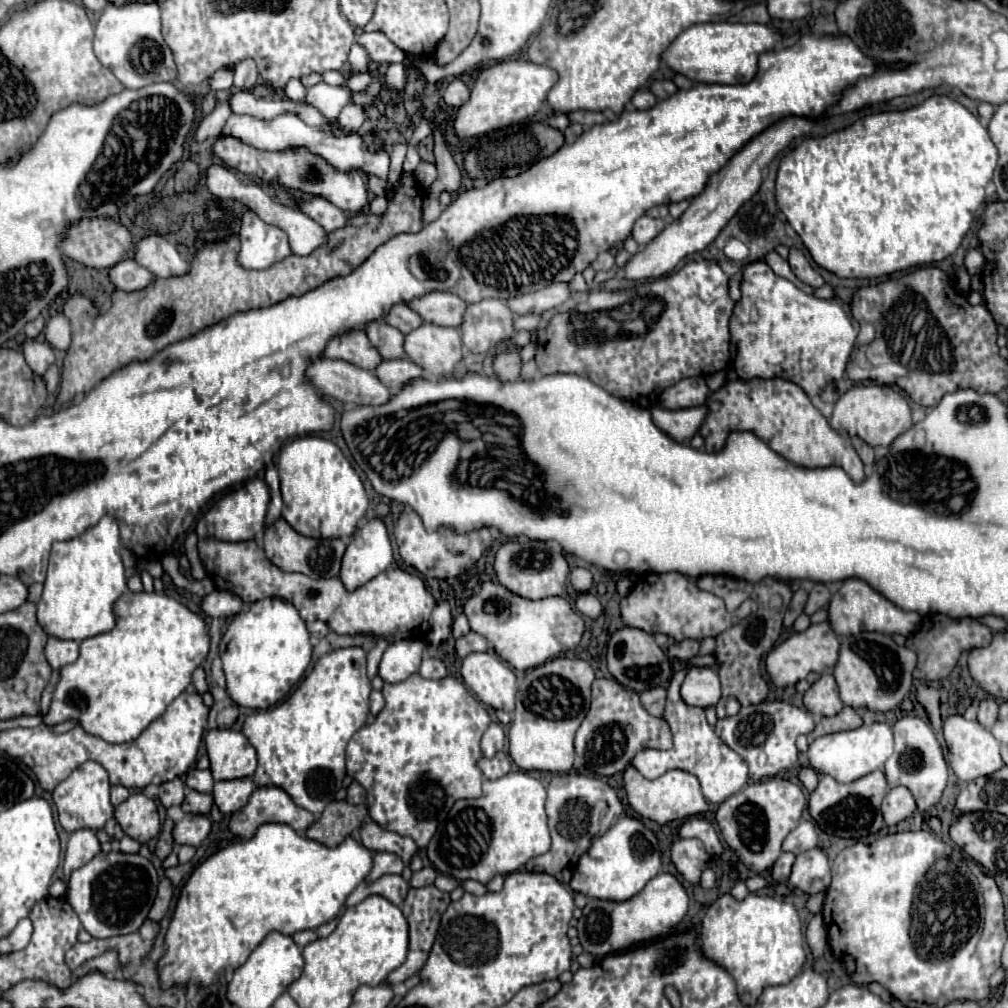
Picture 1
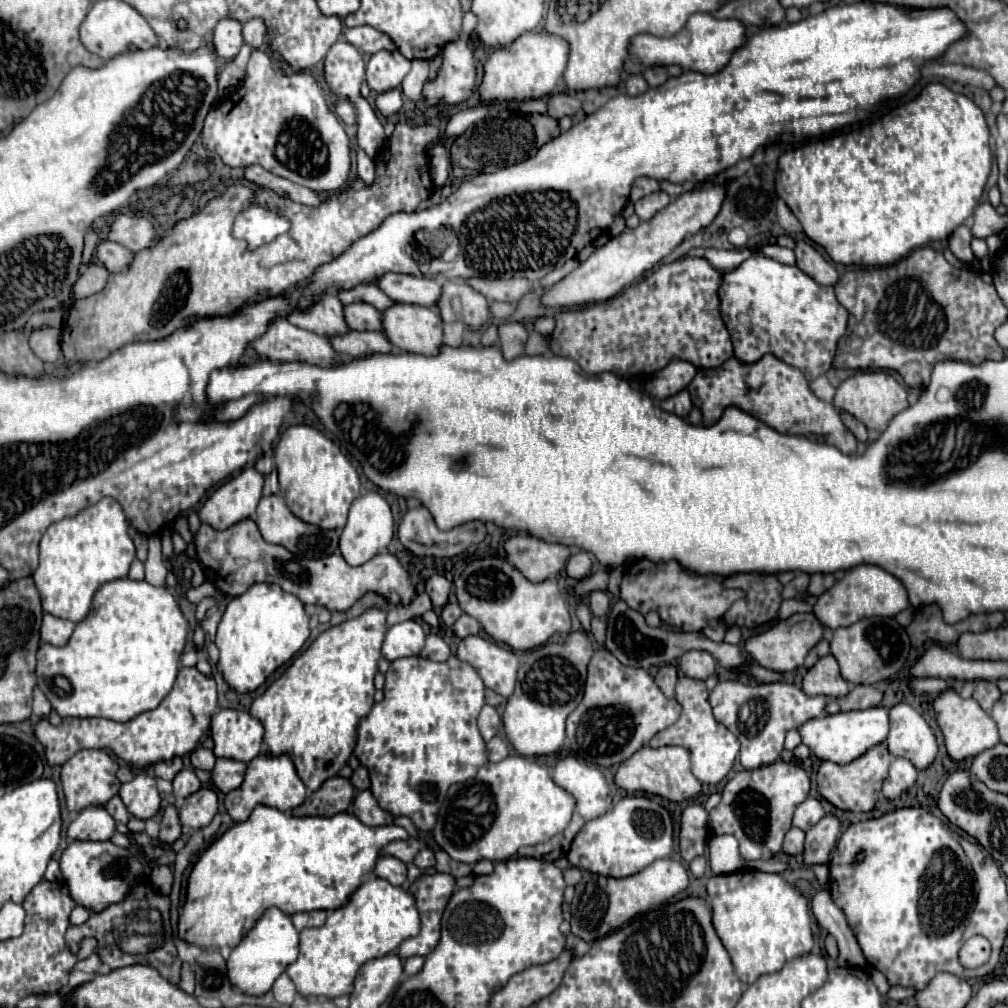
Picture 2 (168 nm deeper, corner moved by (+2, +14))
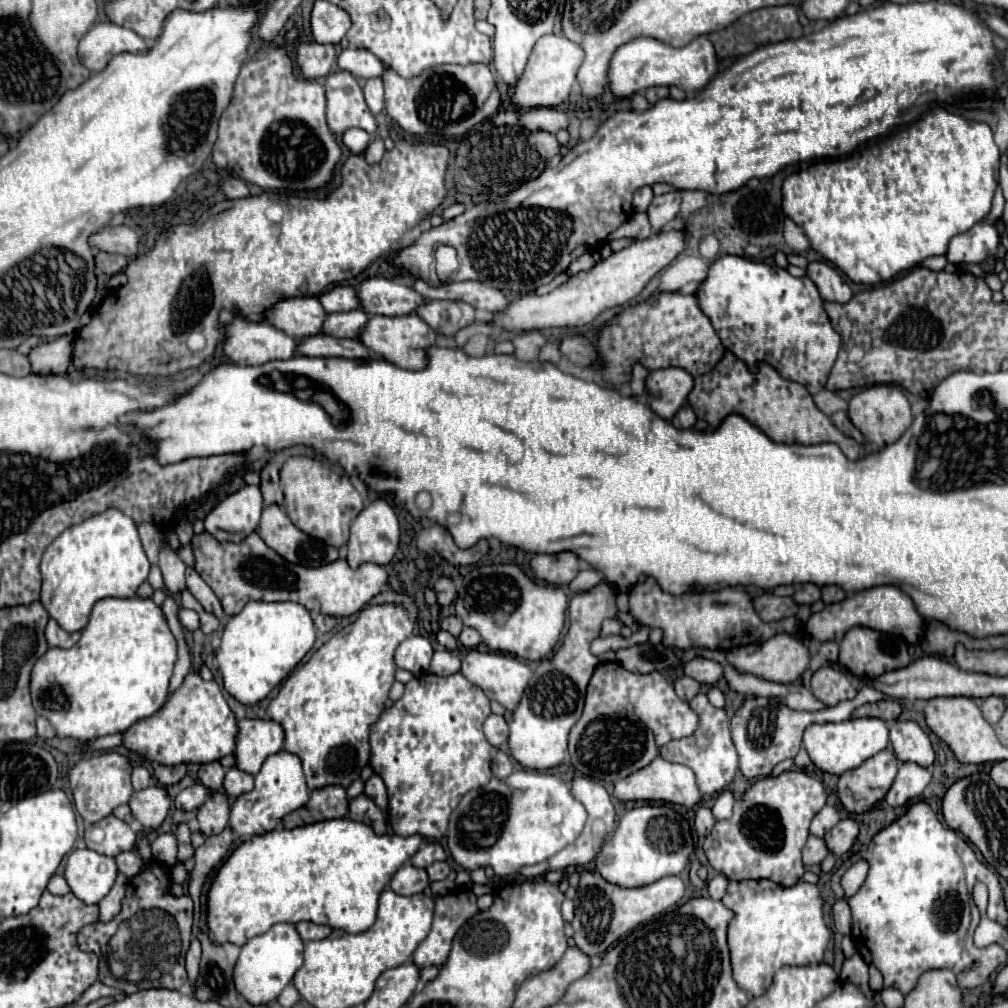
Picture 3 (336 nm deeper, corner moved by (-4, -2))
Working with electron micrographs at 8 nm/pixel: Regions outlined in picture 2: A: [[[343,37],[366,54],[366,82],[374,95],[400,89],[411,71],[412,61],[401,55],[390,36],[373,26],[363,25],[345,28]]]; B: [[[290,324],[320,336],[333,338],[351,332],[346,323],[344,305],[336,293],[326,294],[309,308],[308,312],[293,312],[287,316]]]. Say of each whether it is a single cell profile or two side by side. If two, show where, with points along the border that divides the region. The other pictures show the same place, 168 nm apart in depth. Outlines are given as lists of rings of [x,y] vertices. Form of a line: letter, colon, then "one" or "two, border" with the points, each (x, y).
A: two, border (396, 49), (392, 51), (381, 49), (367, 56)
B: one

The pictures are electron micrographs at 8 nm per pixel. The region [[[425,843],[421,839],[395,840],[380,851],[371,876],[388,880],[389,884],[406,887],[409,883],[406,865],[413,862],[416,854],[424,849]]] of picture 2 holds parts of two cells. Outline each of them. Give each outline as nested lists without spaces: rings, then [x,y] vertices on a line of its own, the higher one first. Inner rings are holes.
[[[411,838],[407,840],[395,840],[389,842],[387,847],[383,847],[380,855],[389,855],[398,858],[404,864],[408,865],[413,862],[416,854],[424,849],[425,843],[421,839]]]
[[[379,855],[371,876],[388,880],[389,884],[406,887],[409,883],[406,864],[389,855]]]

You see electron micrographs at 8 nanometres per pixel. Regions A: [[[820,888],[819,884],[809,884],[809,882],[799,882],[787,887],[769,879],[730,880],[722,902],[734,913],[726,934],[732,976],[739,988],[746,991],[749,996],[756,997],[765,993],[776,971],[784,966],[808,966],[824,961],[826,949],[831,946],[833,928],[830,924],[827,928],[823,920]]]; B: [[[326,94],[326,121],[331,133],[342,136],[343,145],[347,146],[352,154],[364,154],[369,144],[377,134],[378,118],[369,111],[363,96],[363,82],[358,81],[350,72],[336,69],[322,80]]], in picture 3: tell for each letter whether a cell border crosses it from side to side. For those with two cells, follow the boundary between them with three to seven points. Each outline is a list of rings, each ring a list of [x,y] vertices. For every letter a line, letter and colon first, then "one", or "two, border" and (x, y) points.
A: one
B: two, border (373, 134), (361, 127), (355, 126), (349, 127), (341, 135)

